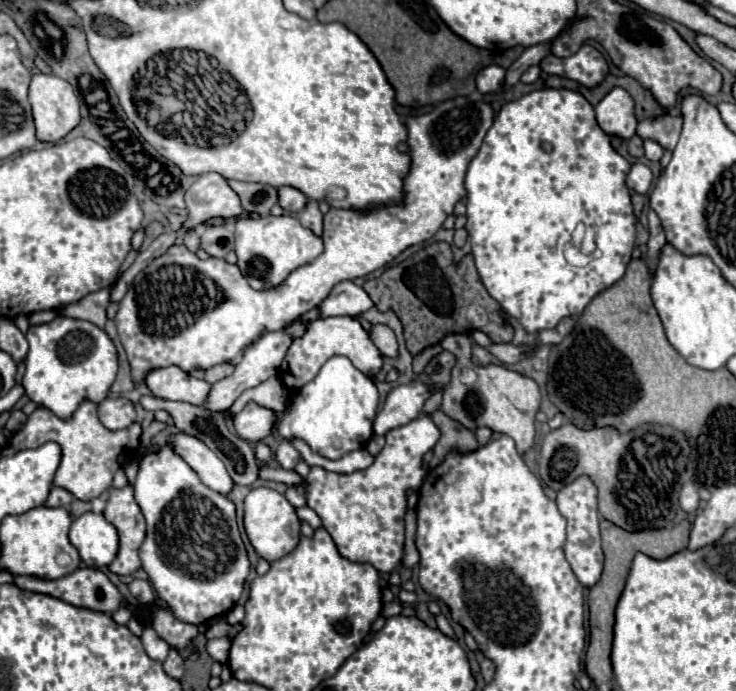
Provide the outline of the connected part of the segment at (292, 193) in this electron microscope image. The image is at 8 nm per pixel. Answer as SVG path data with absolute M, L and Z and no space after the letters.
M280 187L278 189L278 197L280 197L280 207L286 213L298 213L308 203L308 197L302 191L294 189L294 187Z

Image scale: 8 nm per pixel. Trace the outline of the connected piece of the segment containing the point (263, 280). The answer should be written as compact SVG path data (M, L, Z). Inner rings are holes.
M280 215L280 217L258 217L258 219L236 219L236 257L240 259L236 265L240 267L244 279L248 281L250 287L254 289L266 289L266 287L276 287L278 283L282 283L282 279L286 279L286 275L290 275L294 269L312 263L320 253L322 253L322 239L316 237L310 229L304 229L300 225L298 219L294 219L292 215Z

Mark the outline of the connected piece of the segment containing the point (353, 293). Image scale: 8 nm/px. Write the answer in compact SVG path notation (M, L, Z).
M340 281L338 285L334 285L330 295L318 305L318 311L320 311L320 319L336 317L336 315L354 317L372 307L374 303L362 287L358 287L354 281Z

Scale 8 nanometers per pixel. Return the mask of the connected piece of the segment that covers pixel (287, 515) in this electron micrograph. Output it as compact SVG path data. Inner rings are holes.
M258 487L252 489L244 499L244 527L248 533L250 543L254 545L256 553L266 561L278 561L288 555L300 541L300 519L294 507L288 503L284 495L274 489Z

